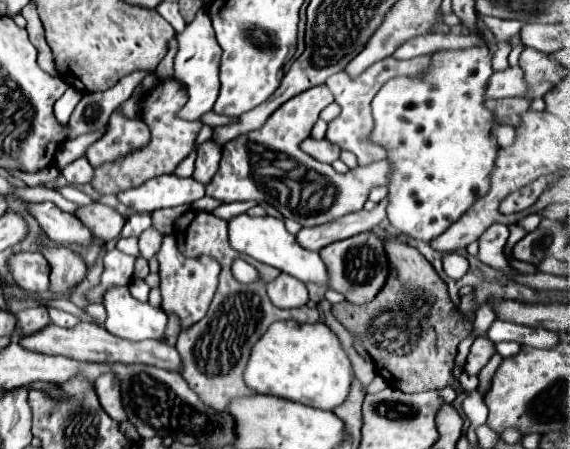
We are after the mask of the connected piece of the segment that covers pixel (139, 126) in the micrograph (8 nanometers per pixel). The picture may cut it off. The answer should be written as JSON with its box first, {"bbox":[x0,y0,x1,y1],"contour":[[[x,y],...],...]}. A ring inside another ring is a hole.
{"bbox":[86,115,150,169],"contour":[[[120,115],[110,117],[108,133],[88,147],[86,159],[96,169],[104,163],[112,163],[118,157],[126,157],[128,153],[142,149],[150,143],[150,129],[142,121],[124,119]]]}

